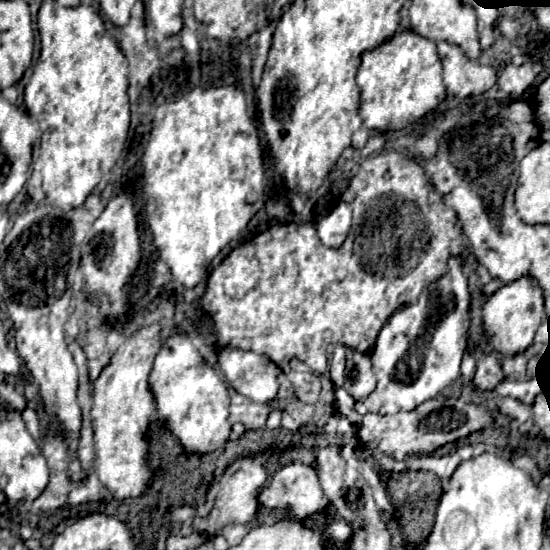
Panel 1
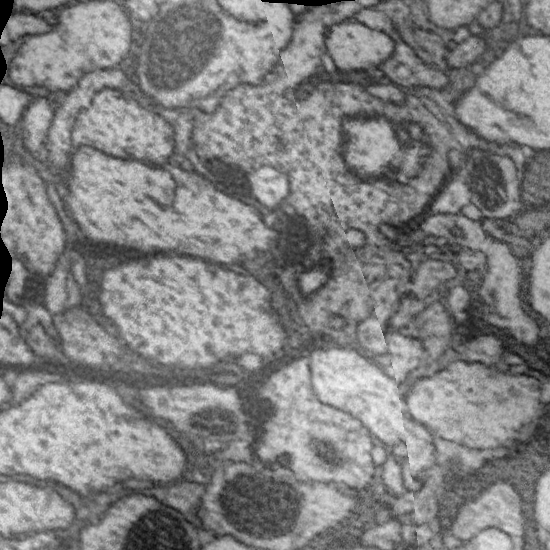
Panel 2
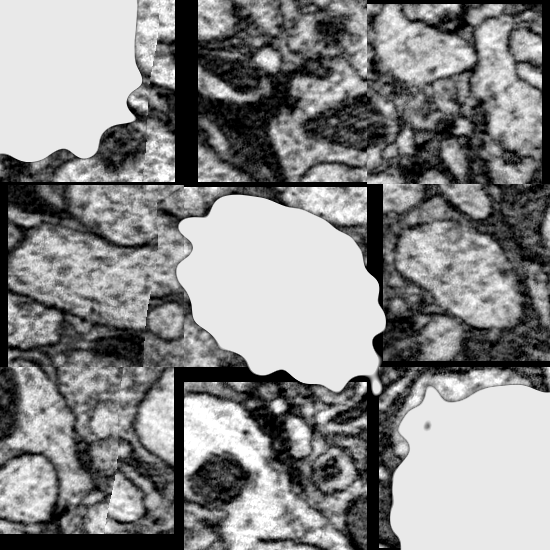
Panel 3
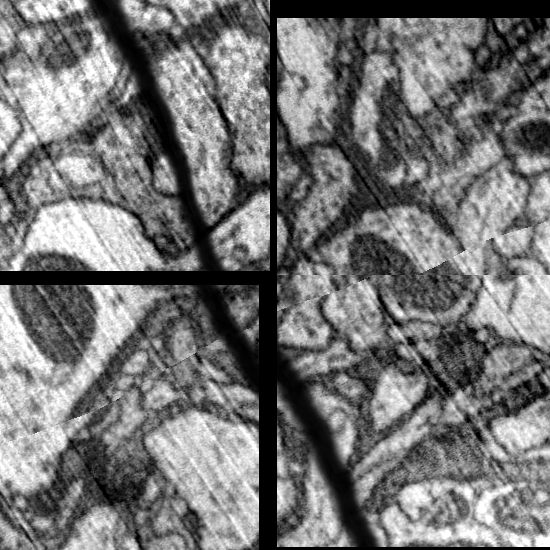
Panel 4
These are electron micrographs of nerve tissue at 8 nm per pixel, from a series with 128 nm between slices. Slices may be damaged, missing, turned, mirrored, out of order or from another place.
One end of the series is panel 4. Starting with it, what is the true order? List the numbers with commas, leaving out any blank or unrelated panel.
4, 3, 2, 1

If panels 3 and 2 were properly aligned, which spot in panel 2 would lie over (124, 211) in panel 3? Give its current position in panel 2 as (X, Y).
(159, 282)

